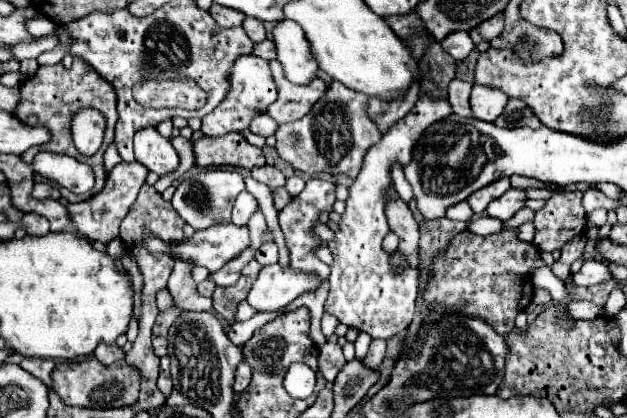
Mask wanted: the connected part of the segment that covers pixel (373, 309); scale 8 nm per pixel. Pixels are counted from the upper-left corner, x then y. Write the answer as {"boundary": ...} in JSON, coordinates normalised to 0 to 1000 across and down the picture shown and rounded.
{"boundary":[[[671,230],[652,278],[630,292],[608,330],[604,344],[592,349],[582,368],[579,402],[557,450],[553,498],[544,512],[544,531],[534,550],[534,569],[522,584],[531,603],[528,632],[528,694],[518,722],[518,746],[541,761],[544,775],[569,785],[576,794],[592,799],[595,809],[624,809],[630,799],[643,799],[662,751],[665,718],[665,641],[636,641],[624,632],[624,608],[611,598],[611,569],[620,560],[614,493],[620,483],[620,459],[627,459],[630,440],[624,426],[624,397],[640,392],[649,397],[659,383],[659,354],[671,321],[703,282],[719,273],[716,244],[703,234]]]}

